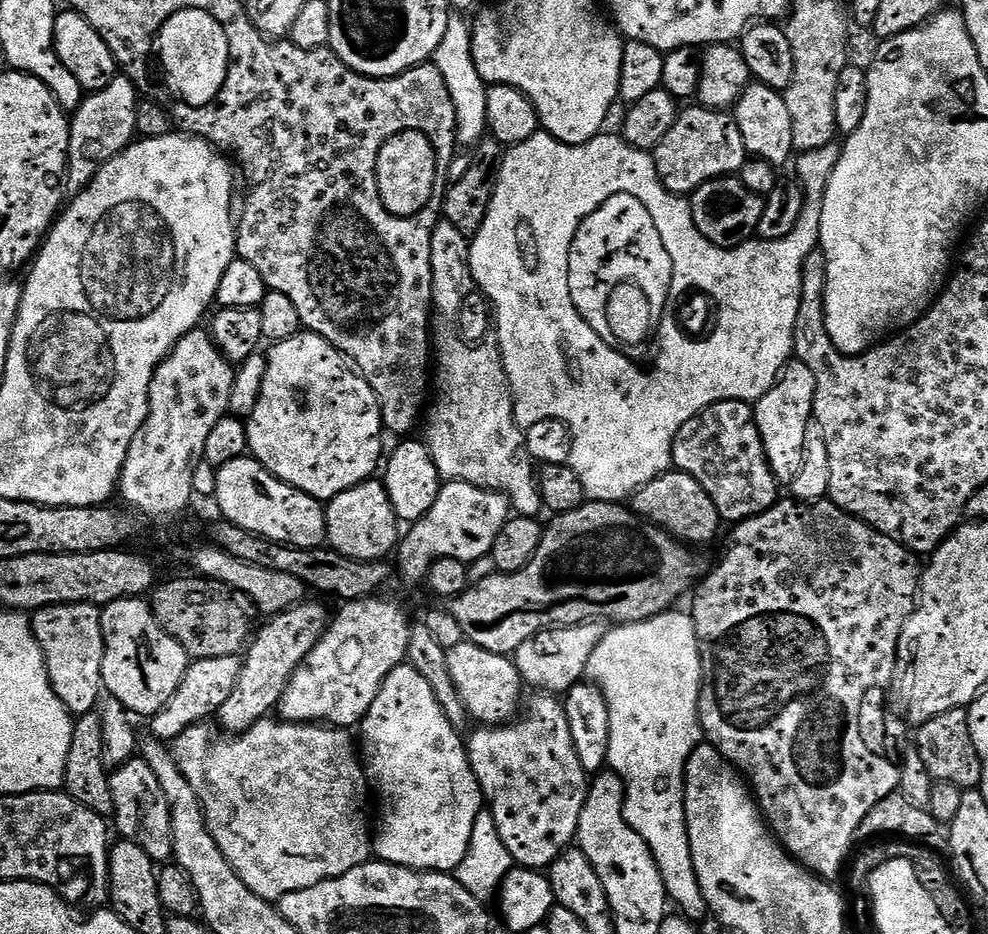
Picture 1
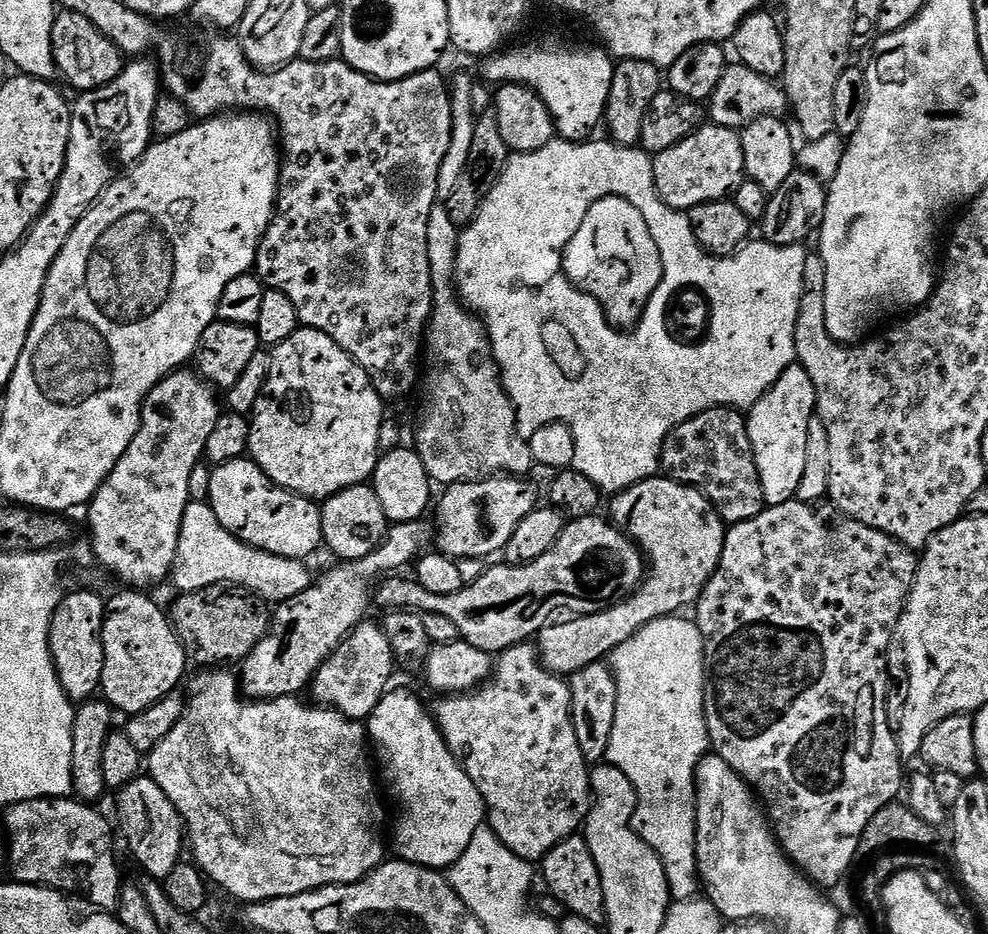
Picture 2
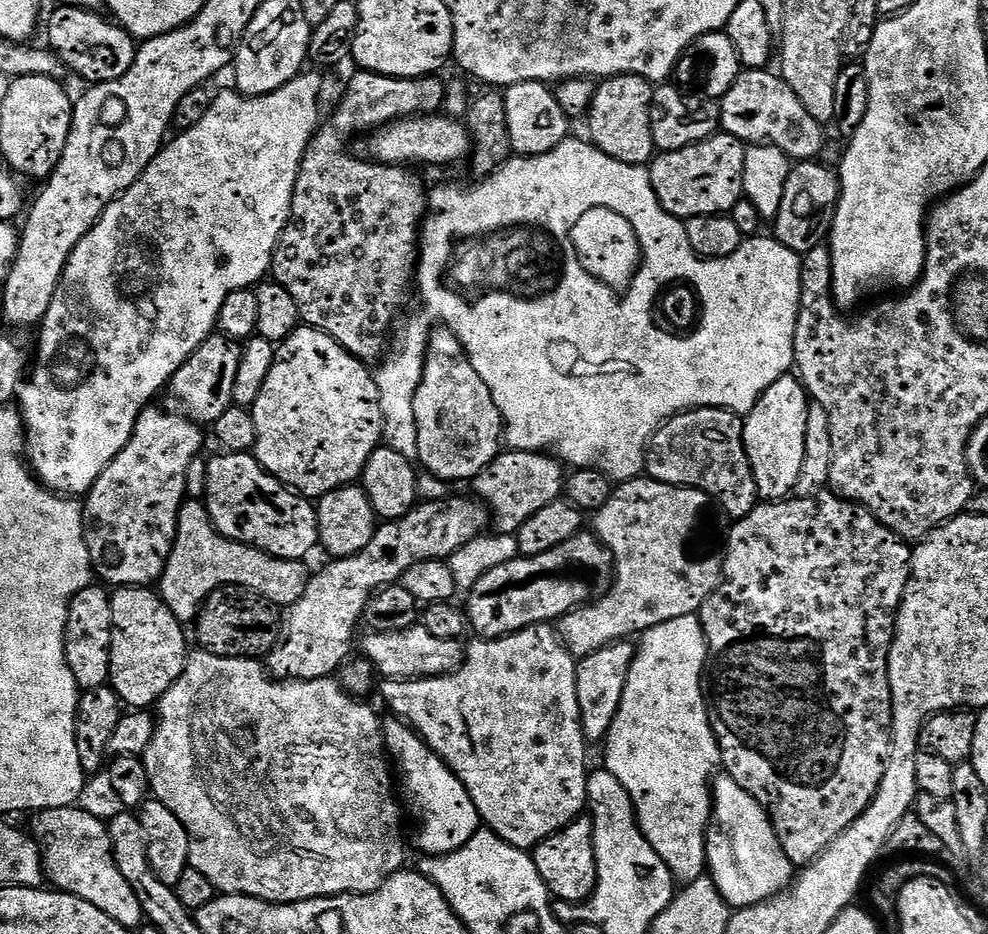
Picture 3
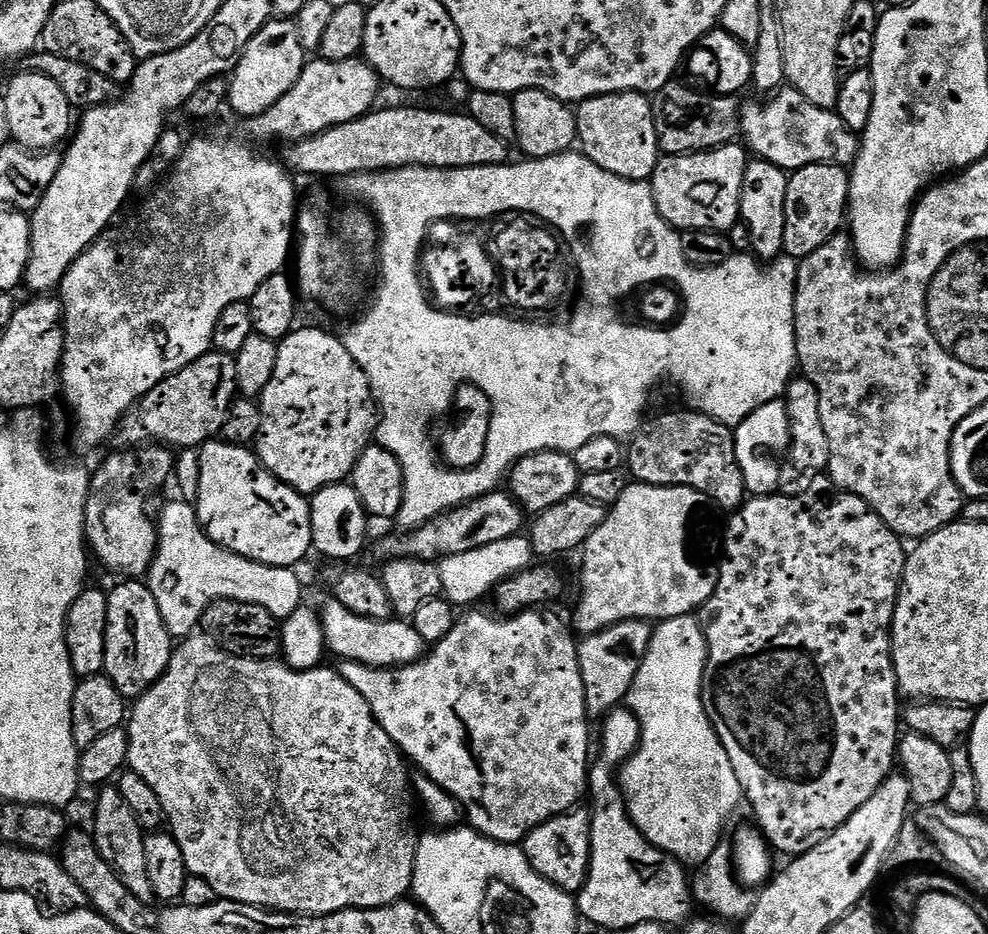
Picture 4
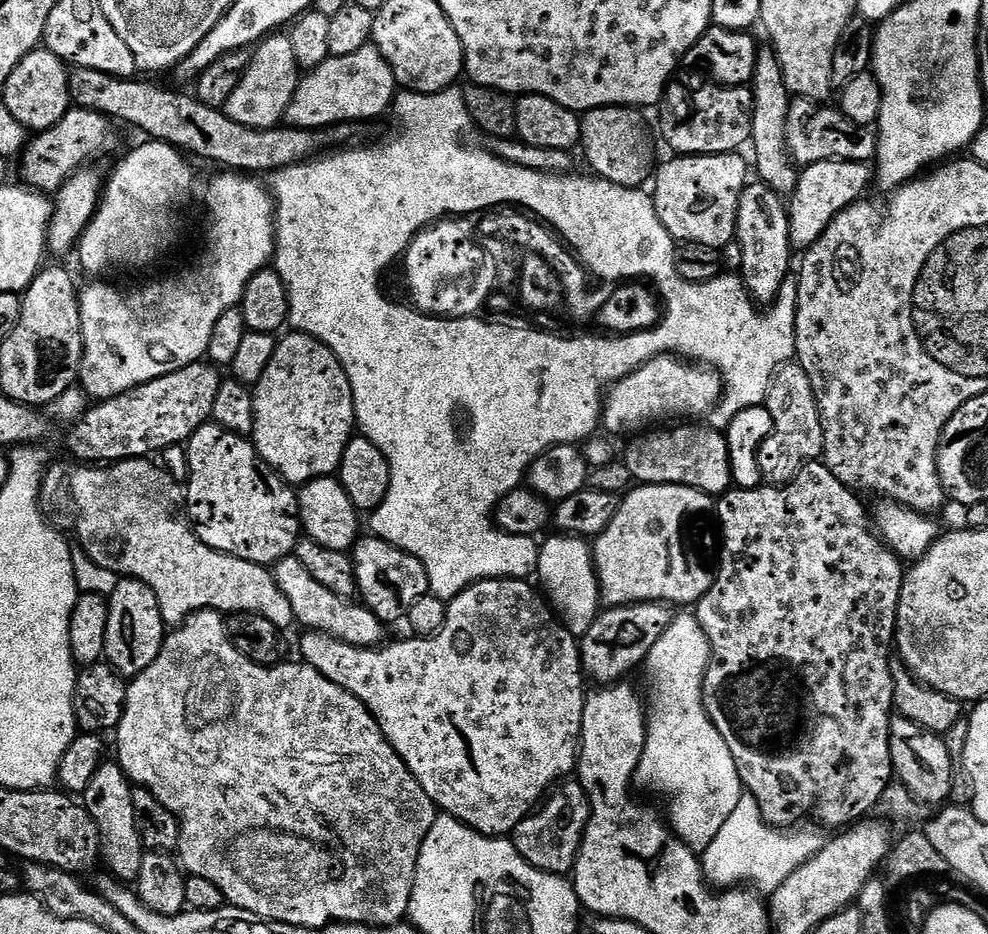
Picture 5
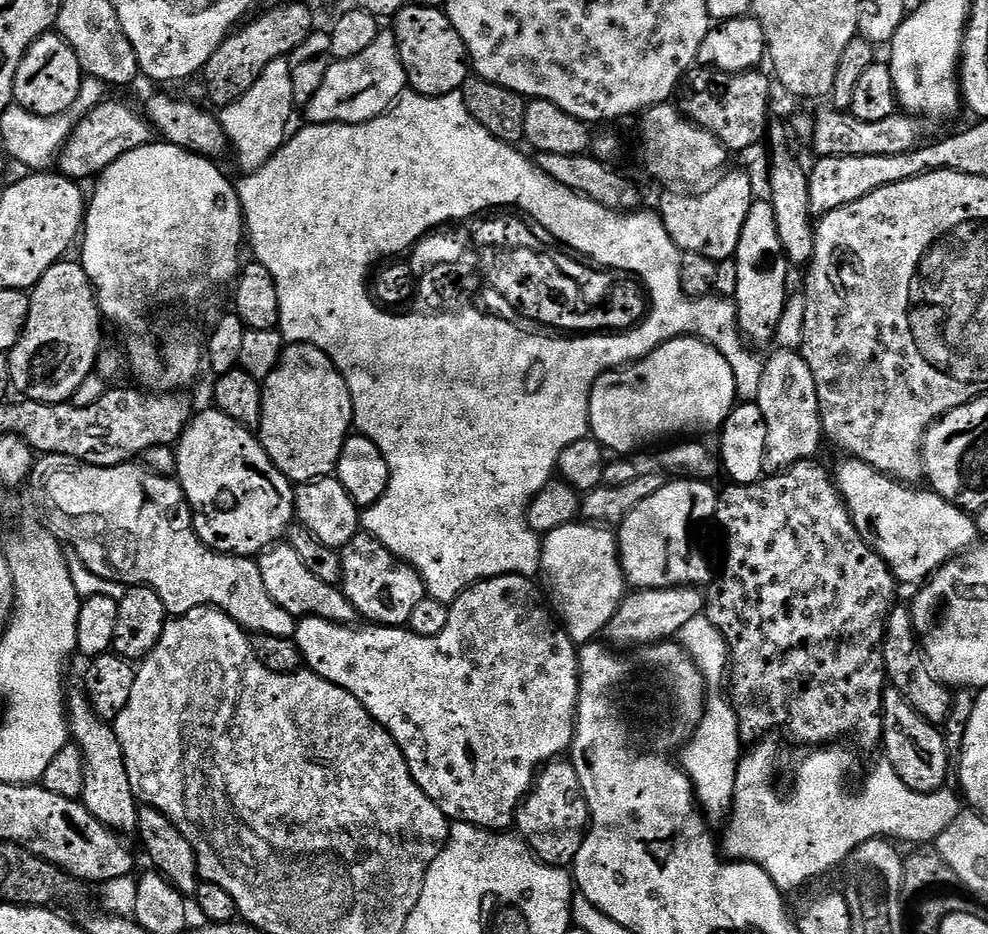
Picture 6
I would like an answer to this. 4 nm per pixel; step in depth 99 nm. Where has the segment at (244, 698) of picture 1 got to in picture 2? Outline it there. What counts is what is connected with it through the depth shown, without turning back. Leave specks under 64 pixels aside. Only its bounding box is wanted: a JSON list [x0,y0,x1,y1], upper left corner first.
[238,519,433,701]

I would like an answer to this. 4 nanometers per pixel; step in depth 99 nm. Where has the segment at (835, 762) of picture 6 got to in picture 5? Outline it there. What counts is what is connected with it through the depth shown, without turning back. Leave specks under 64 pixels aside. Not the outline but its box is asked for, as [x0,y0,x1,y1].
[703,795,825,894]

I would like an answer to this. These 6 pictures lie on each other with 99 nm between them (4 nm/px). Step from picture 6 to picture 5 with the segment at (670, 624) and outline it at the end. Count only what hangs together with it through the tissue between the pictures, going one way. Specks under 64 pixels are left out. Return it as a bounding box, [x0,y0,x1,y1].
[579,604,674,686]

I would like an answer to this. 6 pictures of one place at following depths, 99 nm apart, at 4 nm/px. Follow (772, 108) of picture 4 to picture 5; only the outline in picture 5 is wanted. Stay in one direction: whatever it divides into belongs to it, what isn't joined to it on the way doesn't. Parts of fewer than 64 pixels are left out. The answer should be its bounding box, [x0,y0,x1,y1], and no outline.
[787,99,877,166]

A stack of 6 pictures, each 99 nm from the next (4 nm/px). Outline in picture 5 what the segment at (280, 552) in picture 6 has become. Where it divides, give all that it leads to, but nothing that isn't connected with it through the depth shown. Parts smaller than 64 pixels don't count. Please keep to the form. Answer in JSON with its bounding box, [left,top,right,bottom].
[271,554,386,648]

